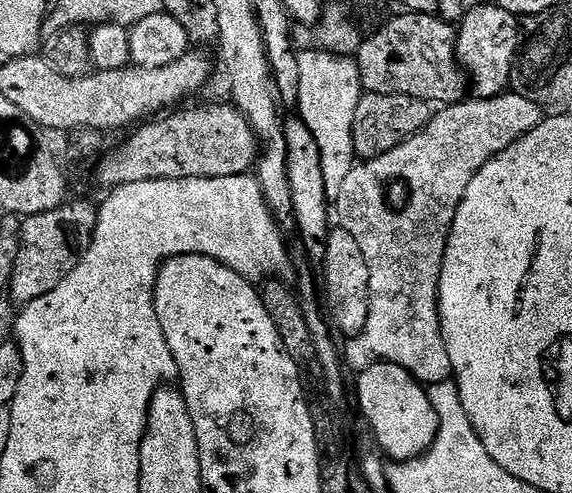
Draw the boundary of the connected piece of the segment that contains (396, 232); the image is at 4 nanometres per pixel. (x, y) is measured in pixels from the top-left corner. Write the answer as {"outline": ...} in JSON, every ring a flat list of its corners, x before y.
{"outline":[[510,90,504,92,502,96,467,98,458,104,440,107,432,115,429,123,416,136,411,136,401,146,389,150,389,154,381,154,381,158,356,163,349,178,341,185,340,196,337,199,337,205,339,205,337,220,342,227,349,230,349,234,353,234,353,238,357,238,357,243,361,245,361,254,365,254,365,263,369,266,369,322,367,323,365,341,367,340,372,354,375,355,372,357,409,370,409,374,413,374,413,378,424,386,440,384,452,379,449,350,445,350,445,338,439,321,439,283,445,262,445,246,449,242,451,223,457,214,457,206,461,206,461,198,465,198,465,190,469,186,469,182,473,182,473,178,477,178,477,170,481,170,481,166,485,166,485,162,489,162,497,154,501,154,501,150,511,146,517,138,529,134,529,130,536,128,544,119,545,113,539,109,537,102,529,102,529,98,521,98,521,94]]}

